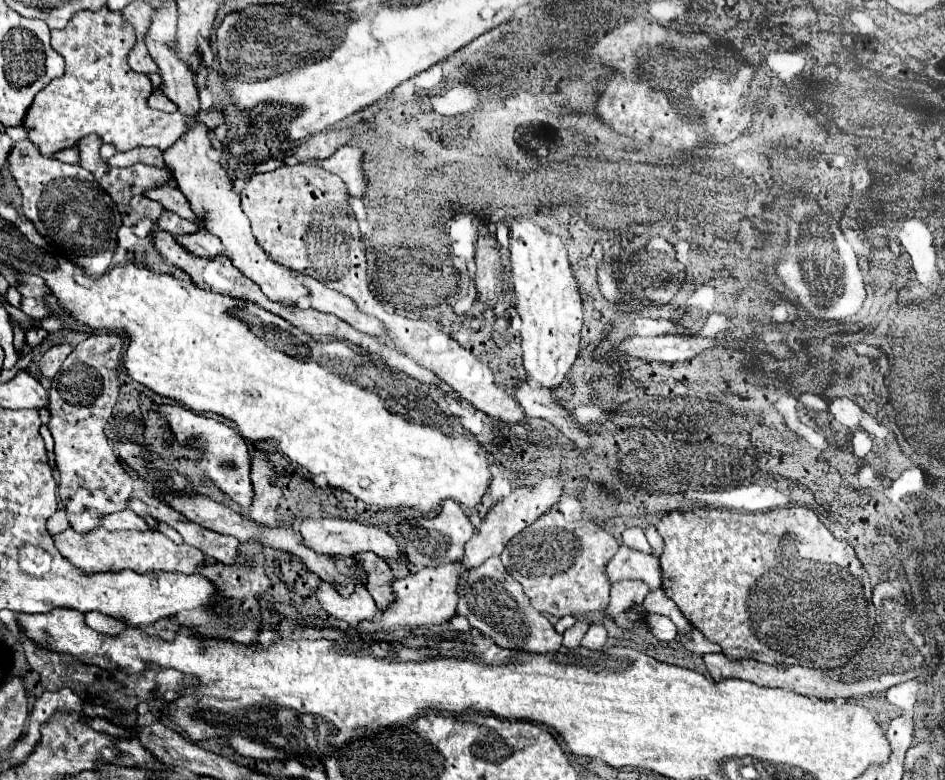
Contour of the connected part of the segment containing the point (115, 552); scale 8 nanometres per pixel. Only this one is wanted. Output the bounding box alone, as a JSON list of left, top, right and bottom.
[57,528,205,574]

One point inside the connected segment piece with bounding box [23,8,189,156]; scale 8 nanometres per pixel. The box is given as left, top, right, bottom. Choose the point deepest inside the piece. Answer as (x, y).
(97, 94)

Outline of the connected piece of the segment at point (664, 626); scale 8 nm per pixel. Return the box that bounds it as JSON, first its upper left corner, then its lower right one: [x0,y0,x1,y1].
[647,614,677,642]

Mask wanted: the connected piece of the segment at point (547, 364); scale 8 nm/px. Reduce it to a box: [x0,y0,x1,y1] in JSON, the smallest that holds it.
[509,216,583,388]

